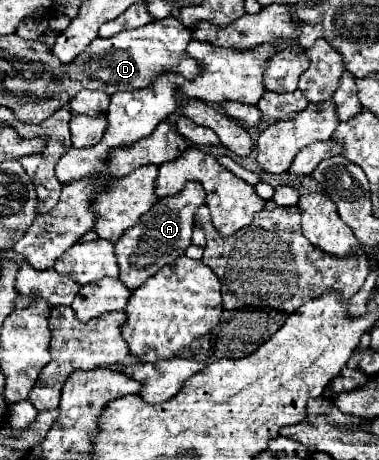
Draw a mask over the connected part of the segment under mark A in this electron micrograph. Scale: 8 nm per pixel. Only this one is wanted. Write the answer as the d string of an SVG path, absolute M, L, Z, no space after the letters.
M189 182L179 194L161 198L143 218L129 228L119 242L115 244L115 254L119 262L119 280L133 292L147 278L151 278L155 272L159 272L163 266L175 262L175 258L183 256L185 250L191 246L191 232L193 232L193 212L205 204L205 192L201 184Z

